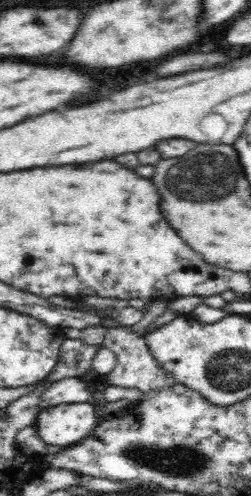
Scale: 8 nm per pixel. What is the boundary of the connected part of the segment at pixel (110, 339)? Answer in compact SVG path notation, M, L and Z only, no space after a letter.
M107 326L101 346L112 350L116 354L115 368L109 374L104 375L109 386L136 388L144 394L149 394L151 390L169 388L169 386L176 383L175 379L171 375L166 375L165 371L159 367L159 363L155 362L155 358L149 353L149 349L145 344L144 337L127 331L126 327Z

